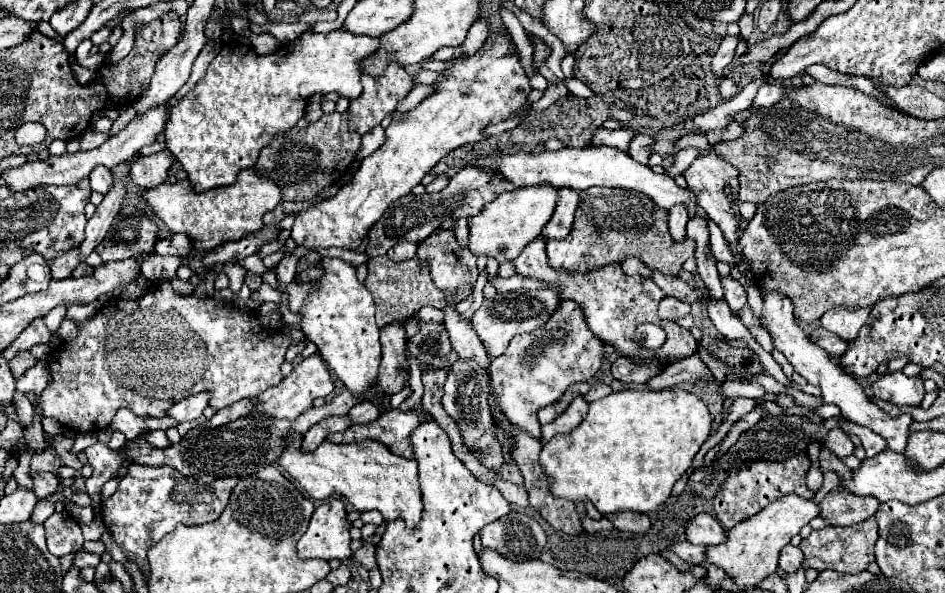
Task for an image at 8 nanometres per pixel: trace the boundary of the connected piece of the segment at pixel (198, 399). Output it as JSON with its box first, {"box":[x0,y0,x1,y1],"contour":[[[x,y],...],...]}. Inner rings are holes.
{"box":[167,393,209,421],"contour":[[[207,393],[191,395],[191,397],[187,397],[187,399],[179,401],[179,403],[175,403],[175,405],[167,411],[167,415],[173,417],[173,419],[177,419],[177,421],[193,421],[193,419],[201,417],[203,409],[207,407],[207,401],[209,401],[209,399],[207,399]]]}

